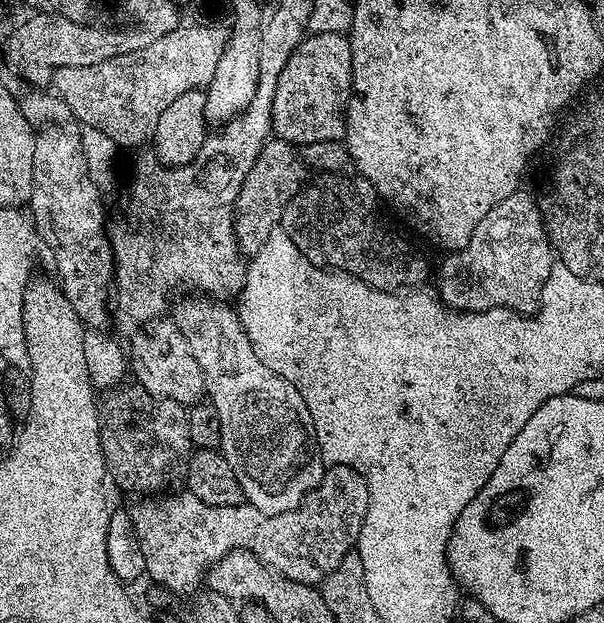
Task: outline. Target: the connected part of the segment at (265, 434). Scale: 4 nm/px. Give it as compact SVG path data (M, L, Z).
M183 297L175 307L173 318L193 353L193 361L201 365L206 398L221 421L221 441L225 461L233 465L233 473L243 490L243 498L266 515L289 513L323 480L325 464L319 454L309 409L290 383L273 373L253 353L253 345L239 320L234 306L210 297Z

